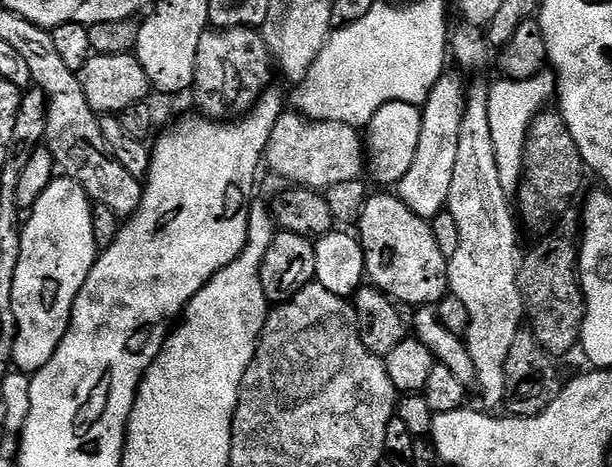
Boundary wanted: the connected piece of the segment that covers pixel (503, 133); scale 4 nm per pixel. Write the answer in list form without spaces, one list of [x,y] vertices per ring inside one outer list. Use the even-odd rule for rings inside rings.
[[[542,72],[527,80],[500,80],[489,88],[487,120],[491,120],[491,144],[495,144],[495,164],[499,164],[499,180],[506,192],[516,191],[521,185],[521,165],[529,126],[536,114],[541,113],[554,101],[558,93],[557,76],[553,72]]]

